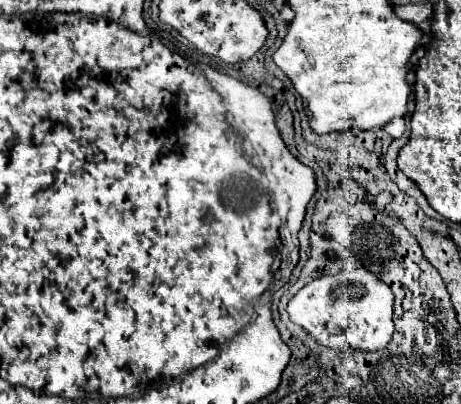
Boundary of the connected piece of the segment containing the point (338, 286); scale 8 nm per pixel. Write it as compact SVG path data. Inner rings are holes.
M354 268L340 272L338 276L312 280L290 298L286 312L294 324L302 326L318 344L326 348L340 352L344 344L348 344L356 350L376 352L388 346L394 334L392 302L394 294L388 284L380 282L364 268Z

